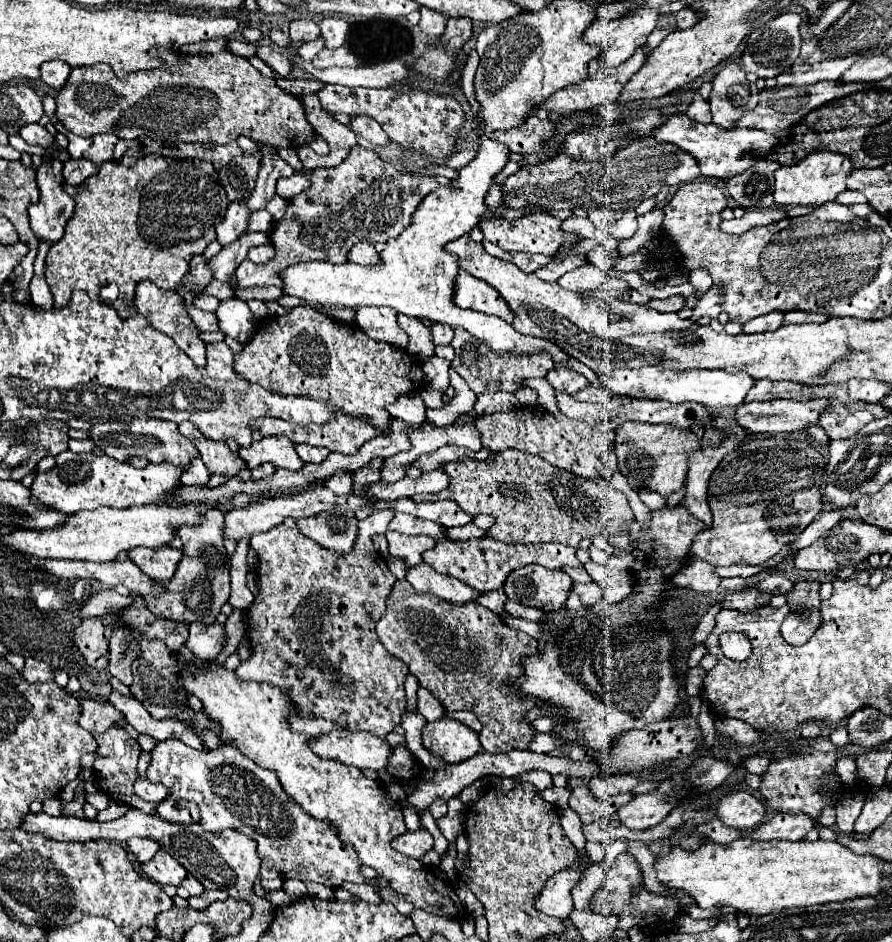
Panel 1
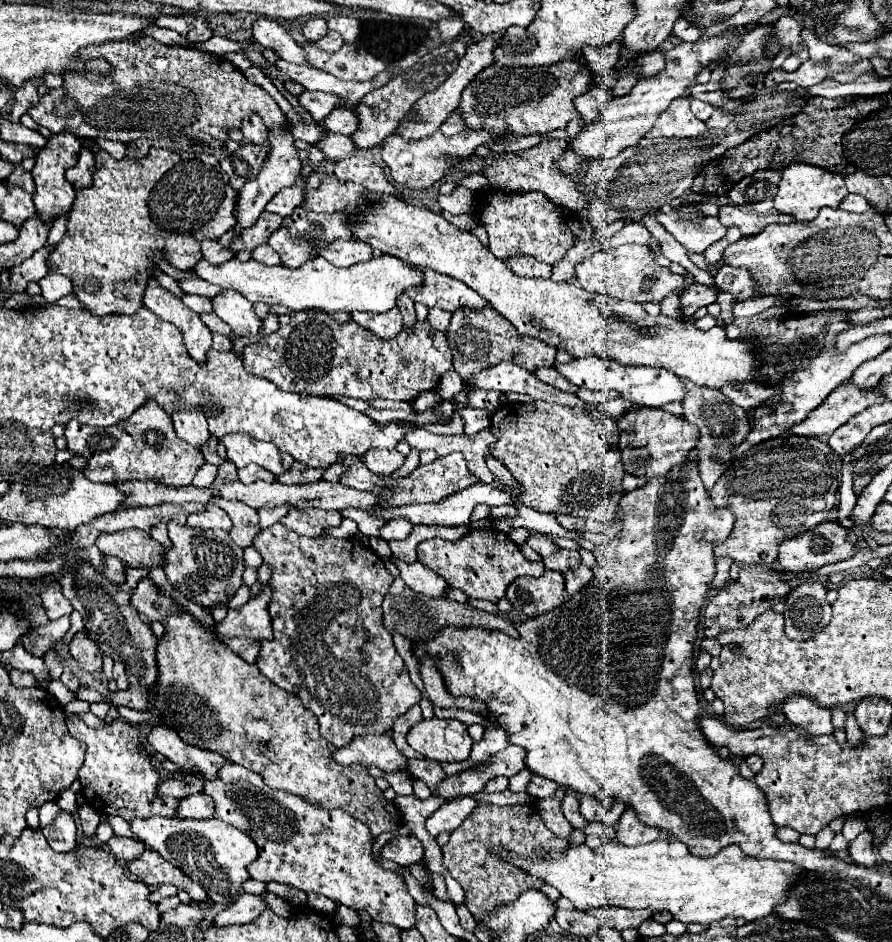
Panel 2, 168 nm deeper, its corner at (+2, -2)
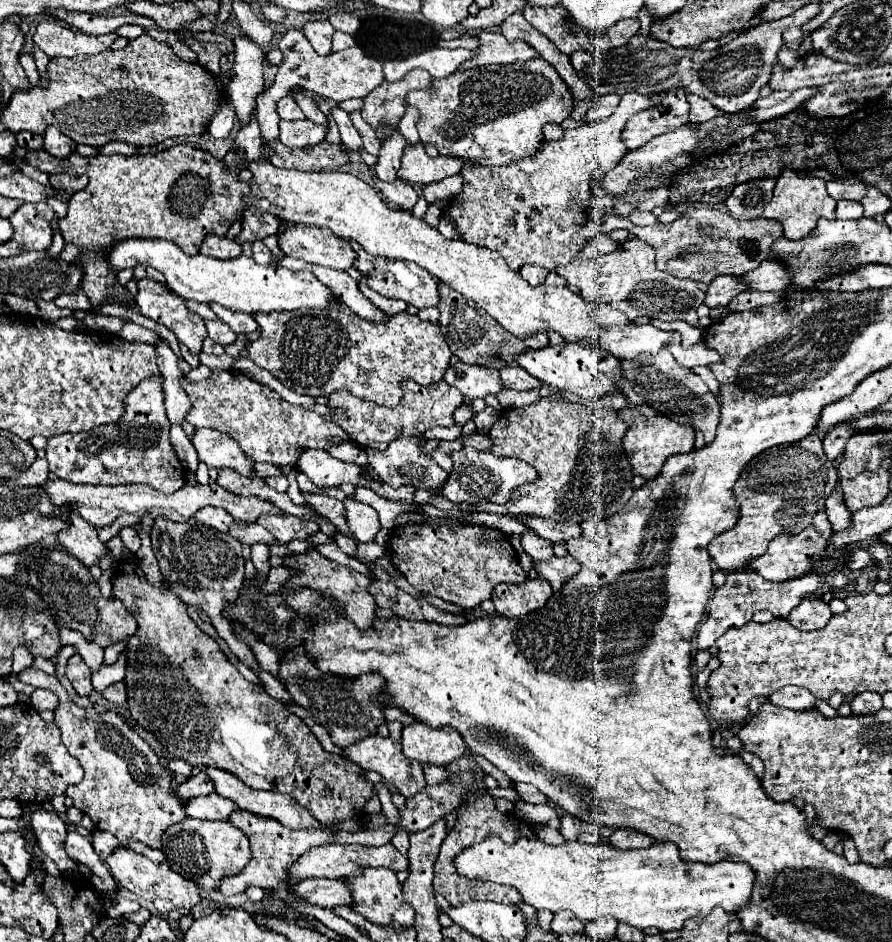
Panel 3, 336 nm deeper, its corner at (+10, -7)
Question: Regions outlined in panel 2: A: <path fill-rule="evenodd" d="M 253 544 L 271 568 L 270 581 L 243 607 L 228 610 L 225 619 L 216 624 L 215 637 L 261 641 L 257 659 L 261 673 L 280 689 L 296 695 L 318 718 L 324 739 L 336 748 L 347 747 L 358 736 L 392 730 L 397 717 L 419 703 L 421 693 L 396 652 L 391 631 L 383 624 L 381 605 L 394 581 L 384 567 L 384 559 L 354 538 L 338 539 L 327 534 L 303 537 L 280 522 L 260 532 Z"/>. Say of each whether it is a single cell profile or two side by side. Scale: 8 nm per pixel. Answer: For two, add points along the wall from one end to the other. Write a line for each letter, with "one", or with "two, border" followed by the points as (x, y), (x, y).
A: two, border (270, 583), (272, 593), (268, 604), (268, 611), (271, 618), (272, 638), (261, 642)

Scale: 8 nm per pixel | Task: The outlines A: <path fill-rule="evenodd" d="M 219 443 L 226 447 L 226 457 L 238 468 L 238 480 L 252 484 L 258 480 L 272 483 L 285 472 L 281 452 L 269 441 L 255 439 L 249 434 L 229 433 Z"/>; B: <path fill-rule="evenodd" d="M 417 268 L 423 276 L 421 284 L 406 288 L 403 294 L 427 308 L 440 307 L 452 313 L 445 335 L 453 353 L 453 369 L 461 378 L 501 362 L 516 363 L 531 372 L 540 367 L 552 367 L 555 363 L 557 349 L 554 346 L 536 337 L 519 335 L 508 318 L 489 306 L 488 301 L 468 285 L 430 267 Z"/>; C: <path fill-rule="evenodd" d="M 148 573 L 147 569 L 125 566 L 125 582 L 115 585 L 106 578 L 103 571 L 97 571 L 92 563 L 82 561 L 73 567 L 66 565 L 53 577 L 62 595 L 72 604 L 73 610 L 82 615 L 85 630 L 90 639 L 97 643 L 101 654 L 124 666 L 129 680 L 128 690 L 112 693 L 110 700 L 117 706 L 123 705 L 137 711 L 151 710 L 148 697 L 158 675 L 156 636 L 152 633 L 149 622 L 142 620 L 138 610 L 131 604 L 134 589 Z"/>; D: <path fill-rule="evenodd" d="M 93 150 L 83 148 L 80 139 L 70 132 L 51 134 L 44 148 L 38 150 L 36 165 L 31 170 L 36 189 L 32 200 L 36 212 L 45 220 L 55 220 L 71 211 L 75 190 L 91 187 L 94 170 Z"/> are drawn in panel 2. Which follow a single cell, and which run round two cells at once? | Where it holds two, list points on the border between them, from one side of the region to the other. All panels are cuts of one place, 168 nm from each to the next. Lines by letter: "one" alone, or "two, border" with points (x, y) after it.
A: two, border (238, 468), (254, 463), (269, 470), (276, 476)
B: two, border (488, 306), (485, 305), (480, 308), (462, 306), (451, 312)
C: one
D: two, border (83, 148), (77, 161), (64, 173), (66, 180), (75, 189)

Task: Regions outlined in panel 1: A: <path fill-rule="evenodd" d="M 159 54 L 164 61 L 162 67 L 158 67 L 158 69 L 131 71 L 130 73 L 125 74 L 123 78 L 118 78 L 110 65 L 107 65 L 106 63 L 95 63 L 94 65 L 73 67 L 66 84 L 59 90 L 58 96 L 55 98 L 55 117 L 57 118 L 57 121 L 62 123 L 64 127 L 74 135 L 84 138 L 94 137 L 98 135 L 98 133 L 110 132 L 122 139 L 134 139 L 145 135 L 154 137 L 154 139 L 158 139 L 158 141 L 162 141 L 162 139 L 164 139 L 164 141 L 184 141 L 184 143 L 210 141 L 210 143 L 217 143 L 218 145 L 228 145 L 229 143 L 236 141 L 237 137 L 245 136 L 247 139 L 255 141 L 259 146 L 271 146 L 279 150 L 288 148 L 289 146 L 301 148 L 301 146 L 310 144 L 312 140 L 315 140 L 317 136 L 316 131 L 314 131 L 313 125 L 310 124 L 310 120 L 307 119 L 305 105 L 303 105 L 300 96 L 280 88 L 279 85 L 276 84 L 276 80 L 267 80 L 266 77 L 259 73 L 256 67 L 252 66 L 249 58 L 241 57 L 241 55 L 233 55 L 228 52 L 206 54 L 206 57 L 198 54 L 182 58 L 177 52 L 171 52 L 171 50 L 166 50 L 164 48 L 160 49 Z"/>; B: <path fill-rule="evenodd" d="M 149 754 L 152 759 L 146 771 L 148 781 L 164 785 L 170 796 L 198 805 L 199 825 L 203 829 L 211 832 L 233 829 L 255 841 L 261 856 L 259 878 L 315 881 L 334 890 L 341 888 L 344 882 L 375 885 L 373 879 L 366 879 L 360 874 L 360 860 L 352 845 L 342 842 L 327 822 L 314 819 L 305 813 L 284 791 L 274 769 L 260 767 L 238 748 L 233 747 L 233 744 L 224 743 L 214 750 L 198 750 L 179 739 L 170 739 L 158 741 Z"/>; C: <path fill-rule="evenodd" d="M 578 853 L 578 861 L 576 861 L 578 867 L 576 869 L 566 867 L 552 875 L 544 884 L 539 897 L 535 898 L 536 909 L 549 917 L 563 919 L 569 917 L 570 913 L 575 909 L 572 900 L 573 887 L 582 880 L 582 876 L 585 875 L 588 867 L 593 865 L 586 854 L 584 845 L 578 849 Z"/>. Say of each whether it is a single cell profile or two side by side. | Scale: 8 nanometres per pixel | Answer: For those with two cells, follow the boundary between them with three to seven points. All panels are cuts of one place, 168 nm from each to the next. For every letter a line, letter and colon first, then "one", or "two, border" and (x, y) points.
A: one
B: one
C: one

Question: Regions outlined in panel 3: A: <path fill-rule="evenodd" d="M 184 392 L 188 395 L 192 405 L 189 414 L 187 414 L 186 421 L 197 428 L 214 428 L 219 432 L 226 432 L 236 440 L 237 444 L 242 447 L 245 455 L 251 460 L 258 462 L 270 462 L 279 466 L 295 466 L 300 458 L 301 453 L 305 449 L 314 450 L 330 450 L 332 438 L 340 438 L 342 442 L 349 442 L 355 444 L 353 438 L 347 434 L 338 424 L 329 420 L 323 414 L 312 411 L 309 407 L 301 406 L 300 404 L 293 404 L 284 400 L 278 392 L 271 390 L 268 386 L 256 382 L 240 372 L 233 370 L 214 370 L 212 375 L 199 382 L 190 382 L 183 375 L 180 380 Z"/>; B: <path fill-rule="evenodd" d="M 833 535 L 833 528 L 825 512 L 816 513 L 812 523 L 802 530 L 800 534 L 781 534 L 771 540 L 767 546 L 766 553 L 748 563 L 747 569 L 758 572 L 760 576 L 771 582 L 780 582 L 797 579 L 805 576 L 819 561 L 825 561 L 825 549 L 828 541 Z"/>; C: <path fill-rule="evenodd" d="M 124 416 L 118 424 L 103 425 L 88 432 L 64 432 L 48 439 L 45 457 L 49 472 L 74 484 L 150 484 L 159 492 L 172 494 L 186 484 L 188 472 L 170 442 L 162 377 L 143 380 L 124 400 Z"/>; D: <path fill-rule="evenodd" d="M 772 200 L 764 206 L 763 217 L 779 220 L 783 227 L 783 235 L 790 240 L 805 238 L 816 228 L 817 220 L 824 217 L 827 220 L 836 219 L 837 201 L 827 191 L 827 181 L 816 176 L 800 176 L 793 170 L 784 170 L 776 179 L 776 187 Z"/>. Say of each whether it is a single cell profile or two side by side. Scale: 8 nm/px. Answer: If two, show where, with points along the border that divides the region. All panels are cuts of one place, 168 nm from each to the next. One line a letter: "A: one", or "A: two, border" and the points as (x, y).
A: one
B: one
C: one
D: one

